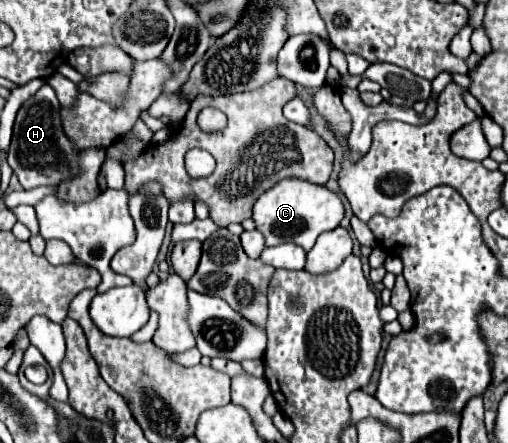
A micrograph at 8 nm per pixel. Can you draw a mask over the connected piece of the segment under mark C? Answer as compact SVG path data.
M288 178L278 182L274 188L264 192L256 200L252 210L252 220L256 224L256 230L262 232L266 246L292 242L302 246L304 250L310 250L322 232L336 228L342 216L344 216L344 206L334 192L330 192L324 186L302 182L298 178Z

